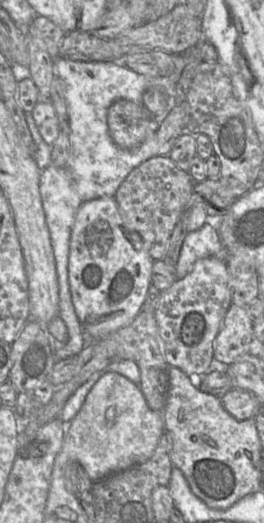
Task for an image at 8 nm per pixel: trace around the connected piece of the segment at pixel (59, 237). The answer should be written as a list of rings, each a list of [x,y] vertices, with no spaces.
[[[57,56],[54,59],[55,76],[64,84],[64,95],[69,121],[70,155],[65,166],[49,164],[40,173],[39,191],[55,257],[59,286],[59,313],[68,331],[65,345],[54,351],[55,361],[77,356],[84,349],[83,331],[76,315],[68,282],[70,236],[79,207],[99,197],[114,197],[127,175],[144,161],[156,155],[156,132],[147,136],[135,148],[122,149],[110,137],[107,114],[113,102],[126,99],[142,104],[146,90],[157,88],[174,97],[182,71],[162,77],[138,74],[119,61],[75,61]]]

